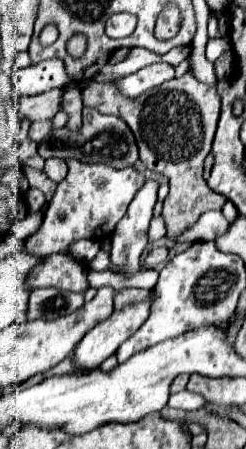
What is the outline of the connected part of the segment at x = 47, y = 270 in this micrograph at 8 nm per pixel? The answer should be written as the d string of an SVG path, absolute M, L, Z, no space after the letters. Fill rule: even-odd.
M48 255L42 265L34 269L28 283L30 287L58 287L64 291L86 291L86 265L74 263L72 259L66 259L66 255Z

